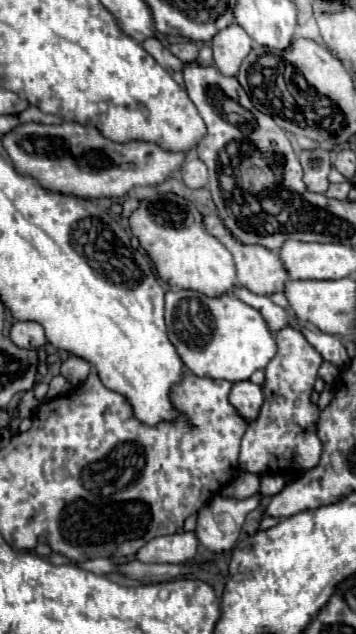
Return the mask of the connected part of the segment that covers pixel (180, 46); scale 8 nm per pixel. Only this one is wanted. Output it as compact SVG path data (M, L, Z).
M184 41L184 43L172 43L170 51L180 59L180 61L190 61L198 55L198 45L194 41Z

